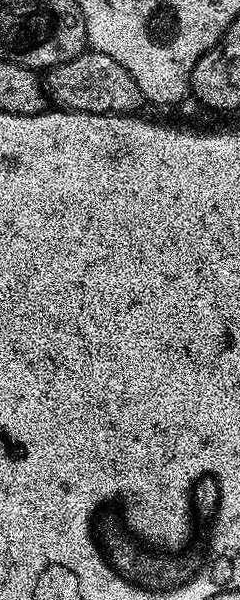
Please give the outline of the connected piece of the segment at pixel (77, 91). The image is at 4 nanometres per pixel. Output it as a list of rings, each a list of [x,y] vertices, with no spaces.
[[[85,50],[70,62],[47,69],[42,83],[49,101],[57,109],[69,112],[89,112],[103,116],[136,114],[141,111],[140,104],[145,103],[142,90],[138,90],[134,78],[130,78],[130,74],[126,74],[126,70],[122,70],[114,58],[106,58],[106,54],[91,50]]]

